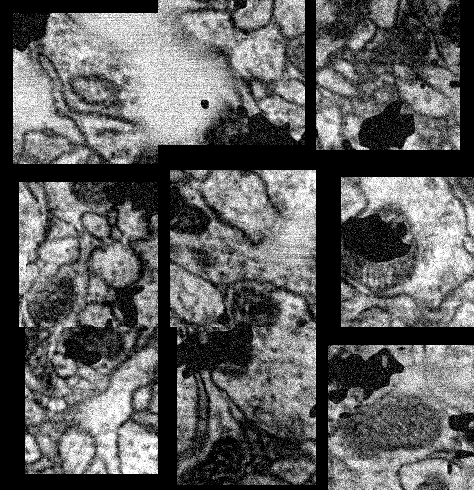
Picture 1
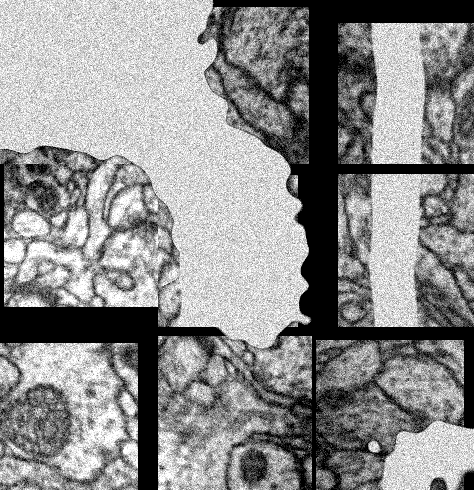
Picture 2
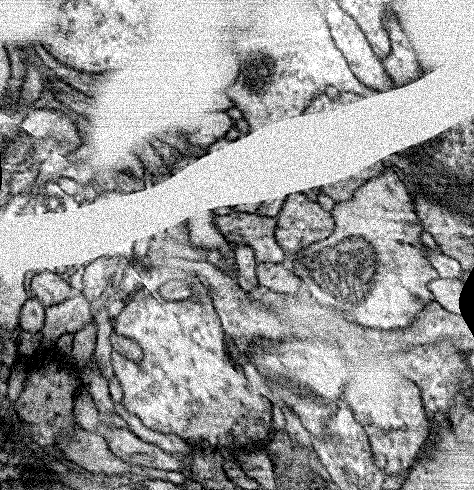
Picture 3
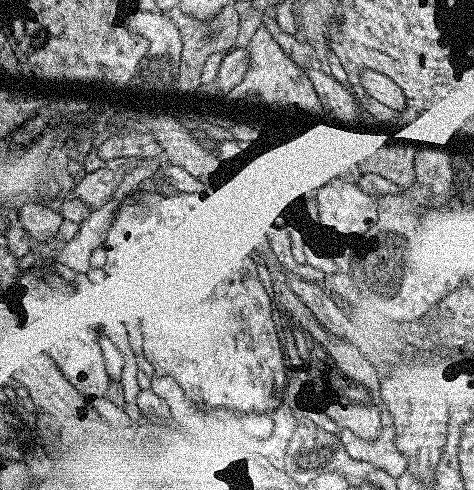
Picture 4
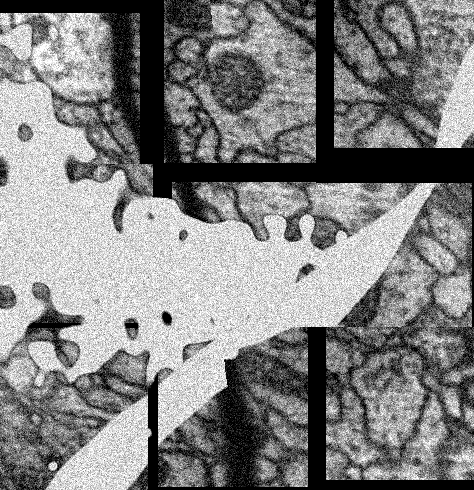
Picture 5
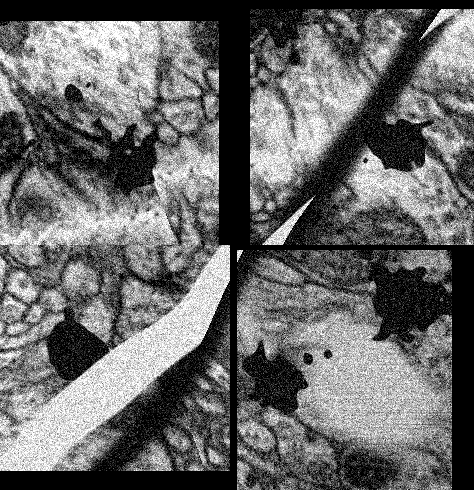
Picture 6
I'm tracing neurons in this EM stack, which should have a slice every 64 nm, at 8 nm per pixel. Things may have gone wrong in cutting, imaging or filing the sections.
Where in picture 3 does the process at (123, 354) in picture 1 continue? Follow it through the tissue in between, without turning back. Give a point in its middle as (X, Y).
(54, 133)

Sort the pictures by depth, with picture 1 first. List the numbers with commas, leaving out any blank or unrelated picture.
1, 6, 2, 3, 5, 4

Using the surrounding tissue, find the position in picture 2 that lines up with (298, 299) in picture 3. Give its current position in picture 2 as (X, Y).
(1, 462)

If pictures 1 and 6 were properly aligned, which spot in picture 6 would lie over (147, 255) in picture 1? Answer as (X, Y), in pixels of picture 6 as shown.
(299, 93)

